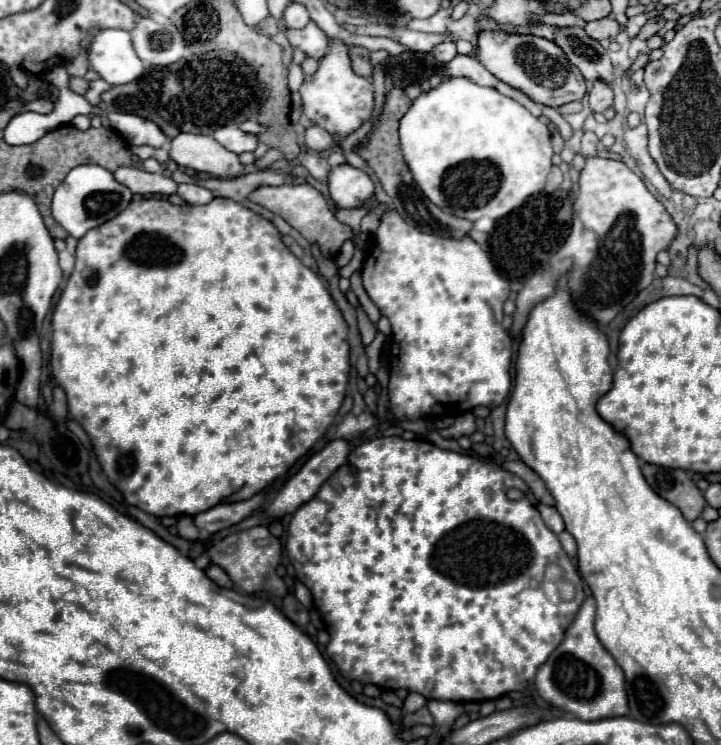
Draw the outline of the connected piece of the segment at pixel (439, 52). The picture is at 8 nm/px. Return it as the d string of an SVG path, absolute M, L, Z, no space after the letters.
M443 42L443 44L437 44L433 48L433 56L439 60L439 62L451 62L455 56L457 56L457 48L453 42Z

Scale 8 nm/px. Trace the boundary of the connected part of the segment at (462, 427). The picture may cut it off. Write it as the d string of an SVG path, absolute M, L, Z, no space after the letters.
M465 412L457 416L455 424L447 430L443 430L443 436L447 438L461 438L461 436L471 436L475 432L475 416L471 412Z

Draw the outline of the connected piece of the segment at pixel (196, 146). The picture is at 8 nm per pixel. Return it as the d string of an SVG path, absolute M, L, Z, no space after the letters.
M177 134L169 142L169 156L179 166L215 178L235 178L243 170L237 154L225 150L215 138L201 134Z

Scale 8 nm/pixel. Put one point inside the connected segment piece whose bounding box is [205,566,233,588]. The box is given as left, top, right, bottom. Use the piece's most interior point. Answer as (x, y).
(215, 573)

